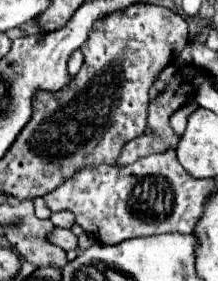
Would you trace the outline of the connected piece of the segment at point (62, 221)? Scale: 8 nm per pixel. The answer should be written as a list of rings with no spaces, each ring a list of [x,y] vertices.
[[[56,212],[56,214],[52,214],[50,220],[58,228],[72,228],[74,226],[74,214],[68,214],[68,212]]]

